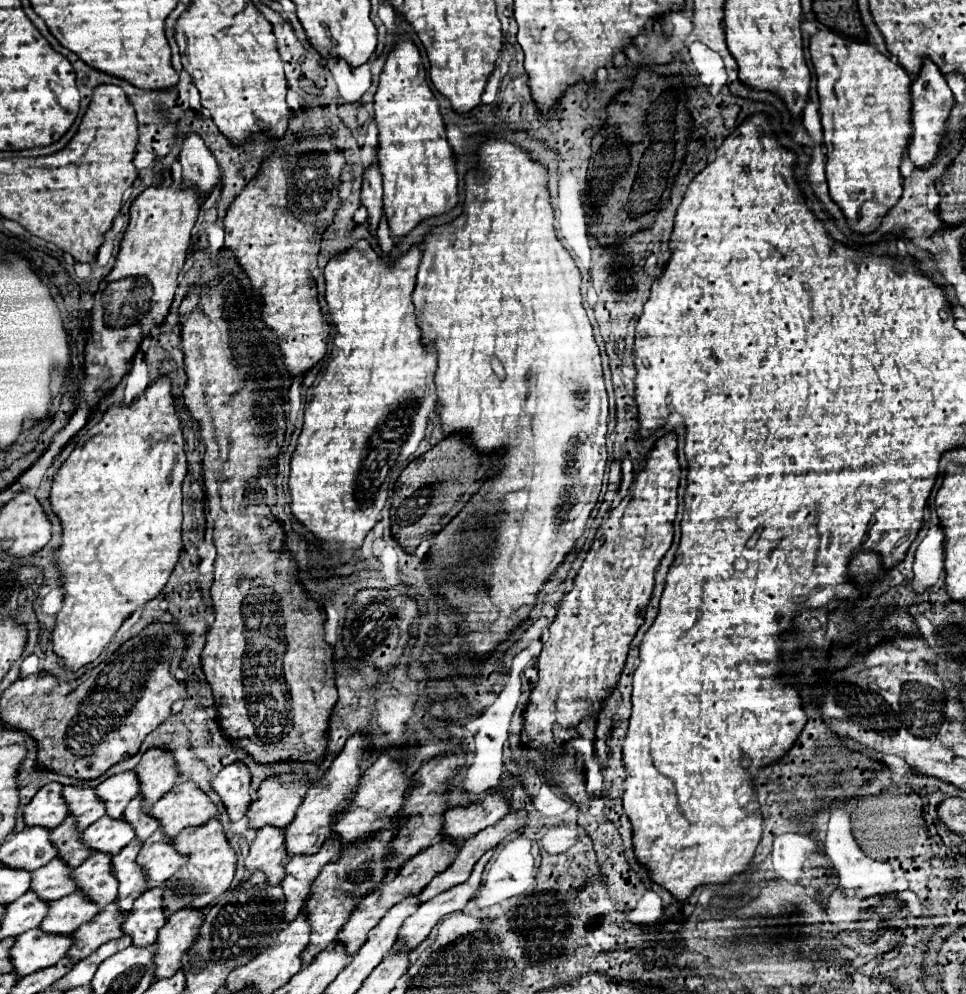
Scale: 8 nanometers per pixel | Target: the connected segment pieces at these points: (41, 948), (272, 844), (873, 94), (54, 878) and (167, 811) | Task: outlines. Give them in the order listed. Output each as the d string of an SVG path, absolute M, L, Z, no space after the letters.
M40 928L24 932L10 948L10 960L14 966L12 972L24 978L28 974L38 972L40 968L50 968L66 956L70 944L70 936L50 936L44 934Z
M262 828L256 832L254 842L250 844L250 854L246 856L246 876L248 880L254 872L264 872L266 882L276 886L284 878L284 860L286 844L284 830L280 828Z
M820 30L810 38L810 54L818 76L820 120L828 158L826 178L830 186L830 198L846 216L850 230L856 234L872 234L902 196L900 164L908 152L908 132L912 132L912 124L908 124L908 84L912 84L912 78L904 68L900 68L900 64L882 56L868 42L858 42L832 30Z
M56 858L48 862L44 868L38 868L32 872L32 886L30 890L40 896L40 900L60 900L72 892L76 892L76 884L68 878L70 868L64 864L64 860Z
M192 780L176 784L156 804L144 806L144 812L160 822L164 840L172 840L180 830L202 826L210 818L218 816L216 804L212 804L210 798Z

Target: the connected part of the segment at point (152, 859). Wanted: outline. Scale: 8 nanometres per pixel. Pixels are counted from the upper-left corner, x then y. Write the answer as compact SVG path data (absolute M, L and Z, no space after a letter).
M156 830L148 840L144 840L136 862L144 872L148 874L148 888L152 890L166 882L182 864L188 860L188 856L180 856L170 842L162 840L162 832Z

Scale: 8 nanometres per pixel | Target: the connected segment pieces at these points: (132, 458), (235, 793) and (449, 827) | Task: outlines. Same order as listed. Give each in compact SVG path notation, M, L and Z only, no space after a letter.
M166 376L156 380L152 386L148 386L146 392L138 400L134 400L130 406L108 408L104 418L78 440L76 448L72 450L68 460L62 464L58 476L54 478L52 492L50 492L52 512L60 518L60 524L62 524L62 544L54 552L54 562L58 566L62 586L64 586L64 604L62 604L60 612L56 614L56 626L52 630L52 648L54 648L54 654L60 658L60 664L66 666L66 670L76 672L82 666L94 662L102 654L102 650L108 646L108 642L114 638L114 634L118 632L122 622L128 616L132 616L140 606L144 606L148 600L156 598L164 590L168 576L172 574L172 570L178 562L178 556L180 556L180 548L182 548L182 536L180 536L180 528L182 528L182 480L184 480L186 472L188 472L188 462L186 462L186 454L184 454L182 426L180 426L180 420L178 420L176 410L174 410L174 398L170 394L170 378L166 378Z
M242 762L222 768L218 776L212 778L212 790L220 796L232 822L244 818L248 802L252 802L250 796L252 790L250 790L250 772Z
M500 794L486 796L484 802L472 804L468 808L446 810L442 838L448 838L454 844L462 844L480 830L496 824L500 818L508 814L508 800Z

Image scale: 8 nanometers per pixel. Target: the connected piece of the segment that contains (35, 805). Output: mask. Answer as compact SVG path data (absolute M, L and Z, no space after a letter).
M56 782L42 786L38 794L32 798L32 802L24 806L22 816L28 828L32 826L42 826L48 830L56 828L56 824L60 824L68 816L68 808L62 798L62 786Z

